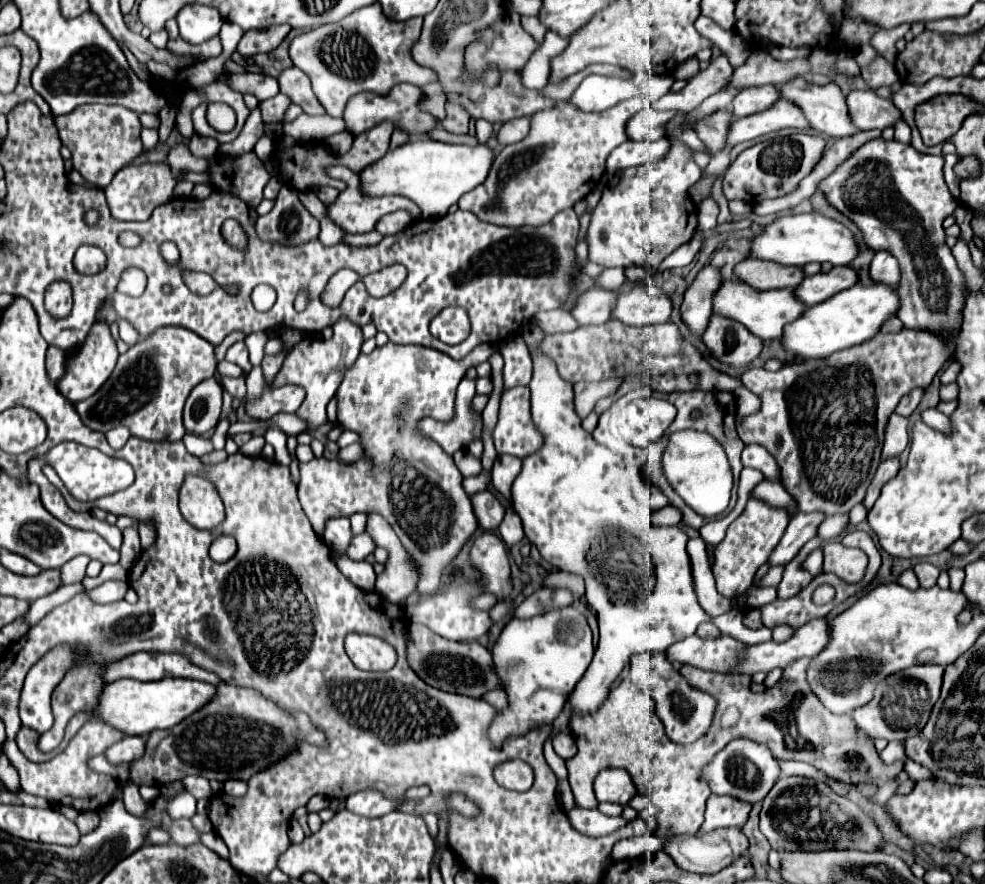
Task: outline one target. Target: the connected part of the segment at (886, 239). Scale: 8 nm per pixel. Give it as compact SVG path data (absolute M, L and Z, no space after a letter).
M883 137L879 139L873 139L873 141L867 141L865 145L861 145L859 149L855 149L847 161L843 161L831 175L827 175L819 187L817 187L825 199L839 211L843 213L845 217L849 217L857 227L859 231L863 233L863 241L869 249L873 249L875 253L877 251L889 251L897 261L899 261L899 269L901 269L901 283L899 283L899 311L897 311L897 317L903 321L905 327L909 329L929 329L929 331L935 331L935 333L941 333L941 335L947 335L947 337L955 337L957 335L957 327L961 327L961 311L965 307L965 277L963 273L959 271L959 267L955 265L955 257L951 253L951 249L945 245L945 235L943 235L943 227L941 223L957 207L957 201L954 197L951 197L947 185L945 185L945 179L943 179L943 155L925 155L925 153L919 153L915 151L911 145L905 145L905 143L899 143L899 141L885 141Z

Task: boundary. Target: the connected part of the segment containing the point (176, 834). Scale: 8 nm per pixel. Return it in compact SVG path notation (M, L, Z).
M163 813L161 829L169 831L171 841L175 841L177 845L193 845L199 841L199 833L189 819L171 819L168 814Z

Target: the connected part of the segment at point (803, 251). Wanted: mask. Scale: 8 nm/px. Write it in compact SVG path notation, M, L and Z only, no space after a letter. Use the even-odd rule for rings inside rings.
M805 213L805 215L785 215L771 223L767 223L749 243L751 257L763 261L775 261L781 265L801 267L809 261L829 261L833 265L845 265L857 255L857 245L847 227L841 223L823 217L821 213Z

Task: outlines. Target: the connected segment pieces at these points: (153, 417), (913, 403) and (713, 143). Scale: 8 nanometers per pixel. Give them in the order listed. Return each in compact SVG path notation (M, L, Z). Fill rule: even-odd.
M161 327L155 333L151 333L145 339L139 339L133 347L127 349L127 353L119 355L117 367L107 379L107 383L95 393L95 397L89 397L75 405L81 421L93 429L107 433L109 429L117 425L129 427L131 435L137 435L141 439L153 439L153 441L179 441L183 439L183 421L181 421L181 409L185 403L185 397L193 389L193 385L201 383L203 379L213 377L217 369L217 359L213 353L213 345L199 337L197 333L185 329L185 327Z
M913 389L911 393L907 393L901 401L899 401L899 405L895 407L895 413L899 413L899 415L903 415L903 417L909 417L913 411L915 411L915 407L919 405L919 401L923 399L923 389Z
M721 111L721 113L713 113L713 115L697 121L697 135L711 149L713 155L723 149L725 131L727 131L731 119L733 119L733 115L729 111Z

